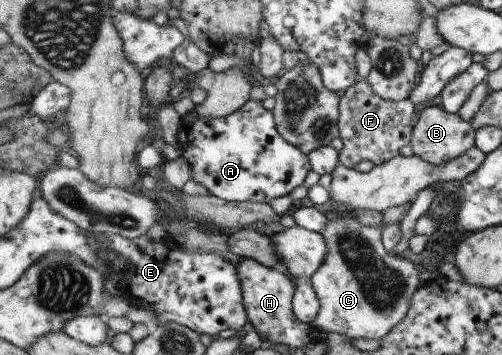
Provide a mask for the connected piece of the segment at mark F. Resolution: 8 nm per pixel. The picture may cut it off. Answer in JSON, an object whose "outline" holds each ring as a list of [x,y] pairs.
{"outline":[[[365,80],[357,82],[357,84],[344,91],[339,112],[340,139],[343,144],[343,148],[340,150],[341,164],[354,169],[362,160],[369,160],[374,165],[383,165],[391,158],[399,156],[401,150],[407,144],[411,145],[414,130],[413,122],[415,122],[413,116],[415,116],[415,110],[417,110],[415,107],[416,104],[410,98],[402,101],[388,101],[379,98]]]}

